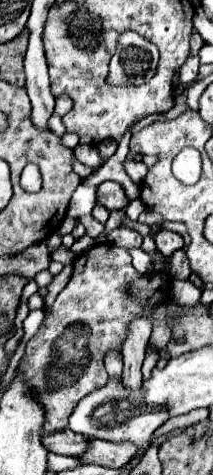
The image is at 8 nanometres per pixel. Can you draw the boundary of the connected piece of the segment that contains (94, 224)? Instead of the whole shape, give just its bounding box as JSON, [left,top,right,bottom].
[79,214,105,238]

